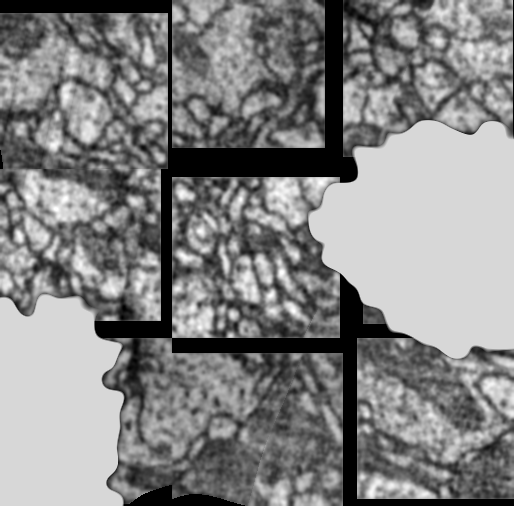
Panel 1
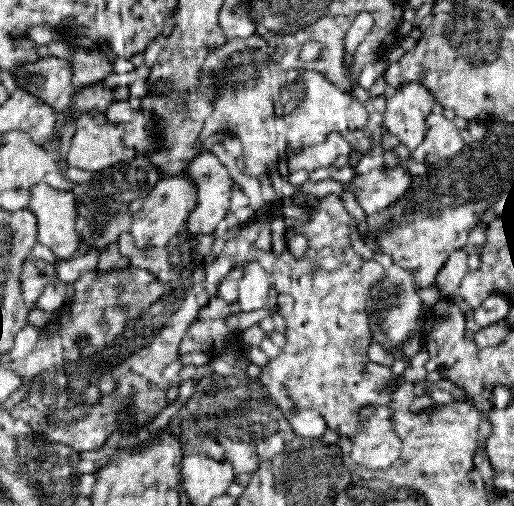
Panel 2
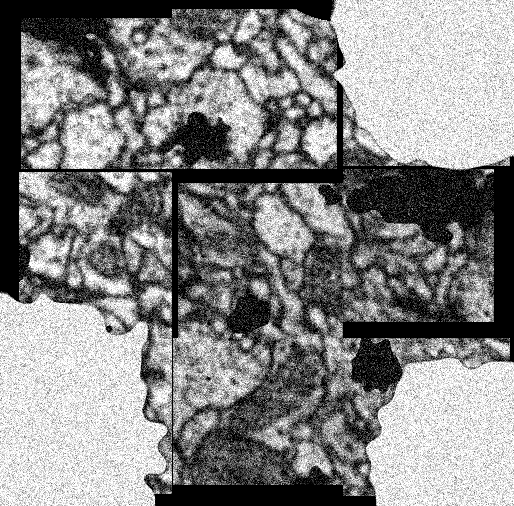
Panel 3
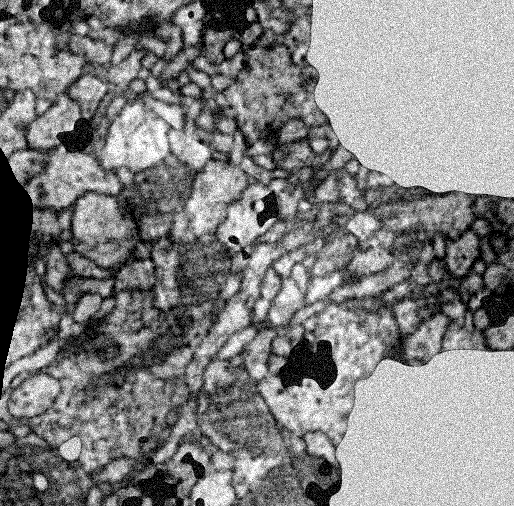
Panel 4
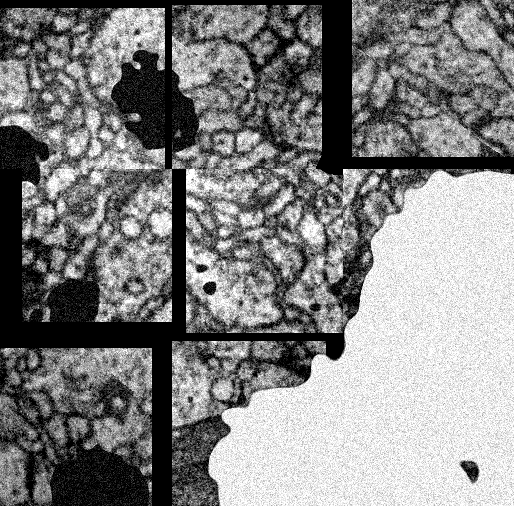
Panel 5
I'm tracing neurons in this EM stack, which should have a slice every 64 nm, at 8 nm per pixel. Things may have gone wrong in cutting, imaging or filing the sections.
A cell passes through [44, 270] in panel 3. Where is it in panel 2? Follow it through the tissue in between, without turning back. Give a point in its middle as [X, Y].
[451, 276]

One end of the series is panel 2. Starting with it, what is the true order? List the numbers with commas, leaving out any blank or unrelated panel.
2, 1, 4, 3, 5

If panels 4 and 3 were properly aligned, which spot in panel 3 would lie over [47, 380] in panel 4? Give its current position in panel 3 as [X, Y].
[476, 360]

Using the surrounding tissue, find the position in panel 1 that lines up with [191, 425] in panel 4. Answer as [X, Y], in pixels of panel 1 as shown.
[329, 447]

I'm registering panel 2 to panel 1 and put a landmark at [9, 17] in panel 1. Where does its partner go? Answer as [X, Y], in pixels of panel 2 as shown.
[491, 22]

